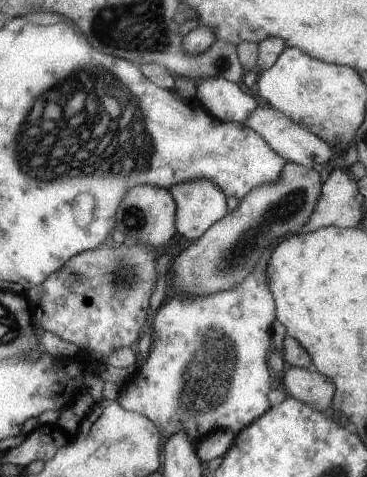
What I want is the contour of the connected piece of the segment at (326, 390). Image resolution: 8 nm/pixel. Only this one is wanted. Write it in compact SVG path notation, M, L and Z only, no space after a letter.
M290 366L283 375L286 397L297 399L311 409L323 413L332 403L335 386L333 381L315 369L299 369Z

